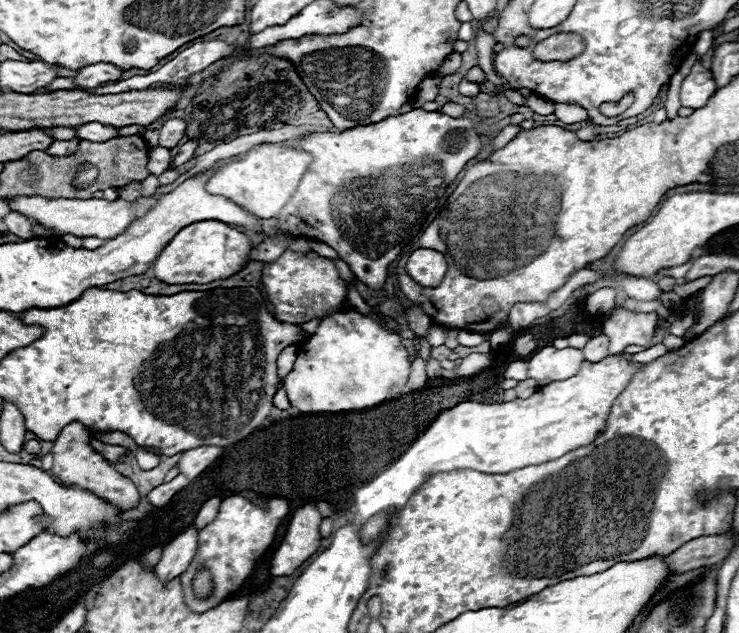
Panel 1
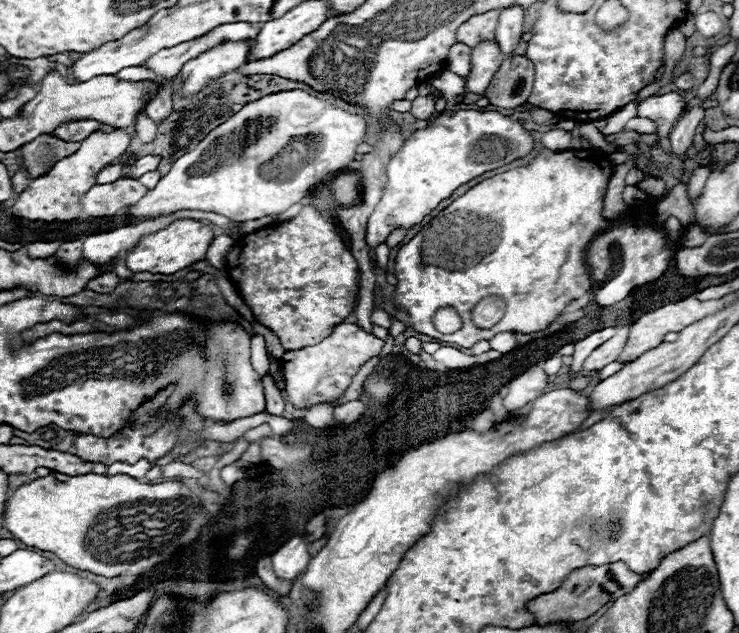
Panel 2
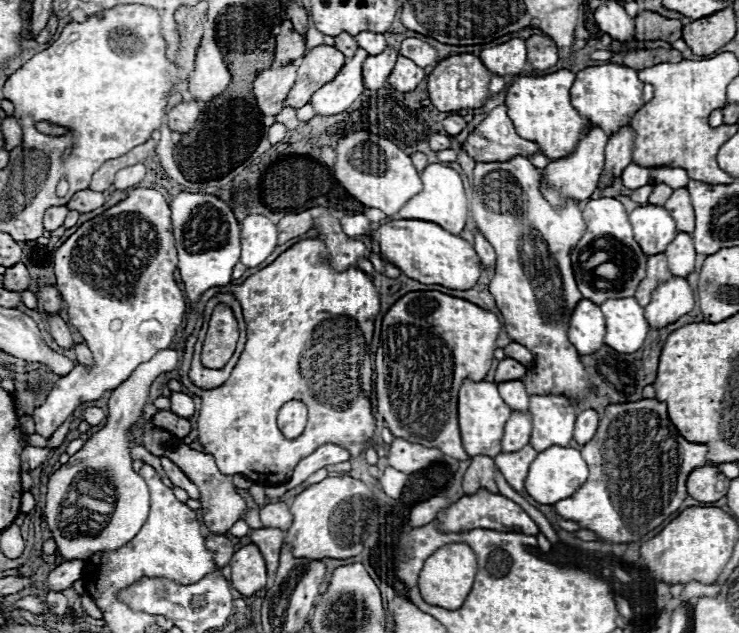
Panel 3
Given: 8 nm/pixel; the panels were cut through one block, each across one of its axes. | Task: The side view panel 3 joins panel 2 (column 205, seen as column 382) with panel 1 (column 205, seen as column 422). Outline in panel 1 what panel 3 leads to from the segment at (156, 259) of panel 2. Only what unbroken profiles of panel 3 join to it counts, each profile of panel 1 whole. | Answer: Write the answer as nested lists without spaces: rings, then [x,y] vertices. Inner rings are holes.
[[[204,220],[180,230],[156,258],[152,268],[156,278],[166,284],[208,284],[240,272],[250,262],[250,250],[252,244],[246,234],[218,220]]]

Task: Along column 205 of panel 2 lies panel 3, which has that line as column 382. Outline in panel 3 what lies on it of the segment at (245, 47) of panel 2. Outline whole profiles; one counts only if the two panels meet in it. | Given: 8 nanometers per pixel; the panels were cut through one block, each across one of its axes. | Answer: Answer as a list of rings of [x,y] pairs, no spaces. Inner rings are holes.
[[[386,48],[378,56],[368,56],[362,66],[362,80],[364,88],[368,90],[380,90],[386,84],[386,78],[390,76],[394,62],[398,58],[398,52],[394,48]]]

